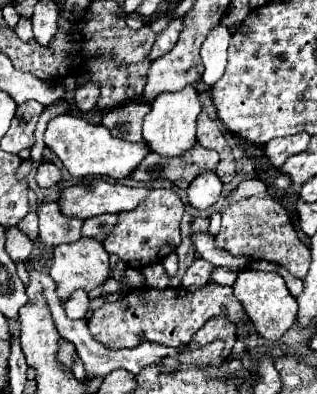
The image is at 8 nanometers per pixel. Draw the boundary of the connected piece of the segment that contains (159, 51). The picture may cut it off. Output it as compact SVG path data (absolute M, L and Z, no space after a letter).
M180 17L172 19L170 25L168 25L162 33L156 35L156 43L154 43L154 47L152 47L152 51L150 51L148 57L154 61L154 59L158 59L160 55L168 53L168 51L176 45L178 35L180 35L180 29L182 29L182 19L180 19Z

